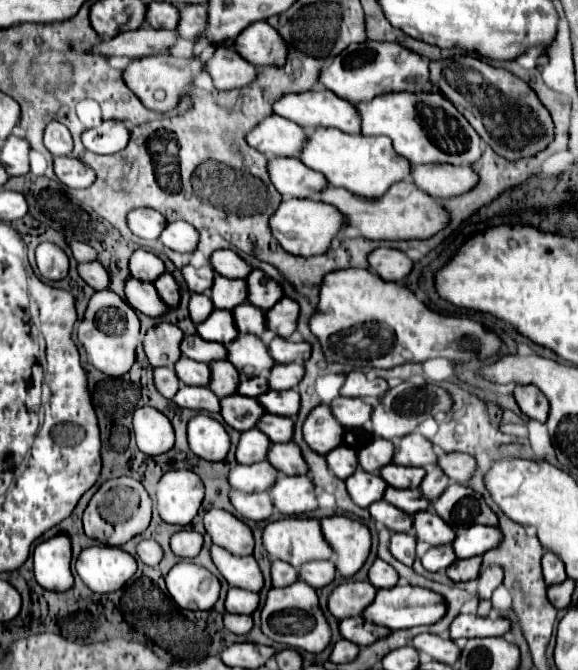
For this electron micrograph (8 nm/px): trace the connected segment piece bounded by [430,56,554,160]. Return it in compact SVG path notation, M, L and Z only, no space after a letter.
M474 56L430 62L432 84L466 116L480 138L506 160L520 160L542 152L554 140L550 112L530 86L504 68L494 68Z

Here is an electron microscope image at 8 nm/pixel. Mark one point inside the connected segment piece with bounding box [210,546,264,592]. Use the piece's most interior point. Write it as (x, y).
(241, 571)

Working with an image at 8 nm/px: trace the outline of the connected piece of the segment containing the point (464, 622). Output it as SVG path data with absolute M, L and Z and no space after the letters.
M460 614L450 626L450 638L474 638L474 636L504 636L510 632L512 620L510 618L482 618L482 616L468 616Z

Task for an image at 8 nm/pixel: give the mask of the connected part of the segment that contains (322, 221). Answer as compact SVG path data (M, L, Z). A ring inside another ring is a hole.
M284 200L276 214L270 218L270 228L276 240L282 244L284 250L296 256L318 256L330 250L332 242L342 234L346 226L342 226L342 214L334 210L330 204L322 204L318 200Z

